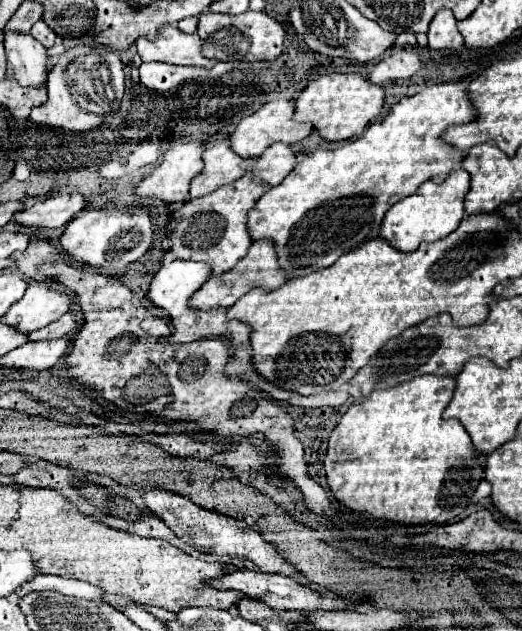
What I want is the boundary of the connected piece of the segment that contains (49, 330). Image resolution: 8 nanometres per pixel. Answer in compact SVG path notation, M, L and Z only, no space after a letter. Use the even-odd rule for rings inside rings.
M66 313L58 321L42 327L40 331L34 331L28 335L28 341L48 341L48 339L60 339L68 333L74 333L78 329L76 313Z

